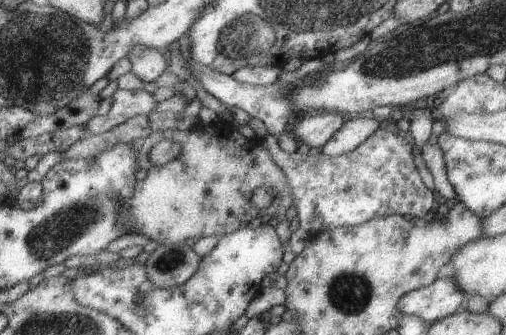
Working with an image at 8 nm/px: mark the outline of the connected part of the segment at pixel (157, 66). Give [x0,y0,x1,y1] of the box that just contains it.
[128,46,169,83]

